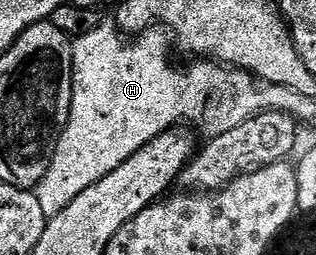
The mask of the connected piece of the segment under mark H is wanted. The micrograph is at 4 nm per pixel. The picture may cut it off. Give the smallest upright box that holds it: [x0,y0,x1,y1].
[34,24,281,218]

